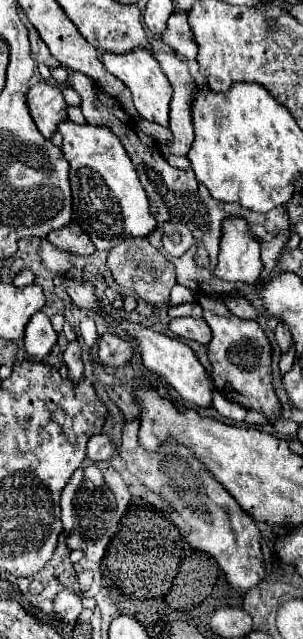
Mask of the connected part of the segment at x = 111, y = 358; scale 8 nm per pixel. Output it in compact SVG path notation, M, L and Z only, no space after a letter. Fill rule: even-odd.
M115 333L98 338L98 358L104 366L124 366L132 360L132 344Z

